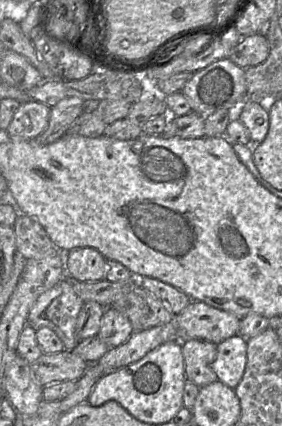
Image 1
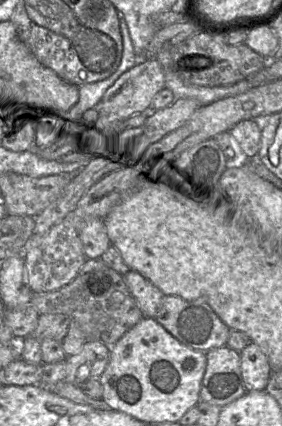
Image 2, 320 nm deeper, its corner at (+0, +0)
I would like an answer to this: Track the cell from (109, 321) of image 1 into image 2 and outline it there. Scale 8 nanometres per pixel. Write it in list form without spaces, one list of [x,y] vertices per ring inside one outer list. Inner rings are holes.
[[[86,341],[79,353],[66,358],[66,381],[80,385],[89,379],[98,379],[108,365],[110,353],[110,348],[103,342]]]

